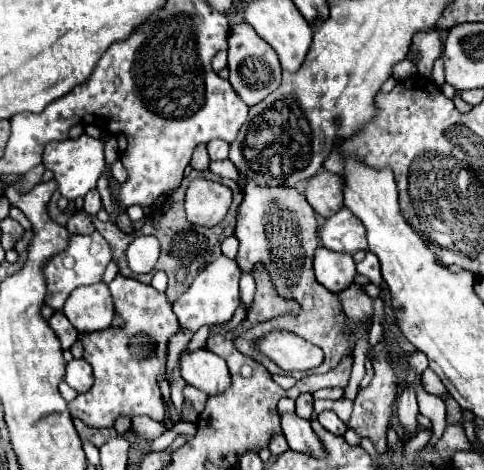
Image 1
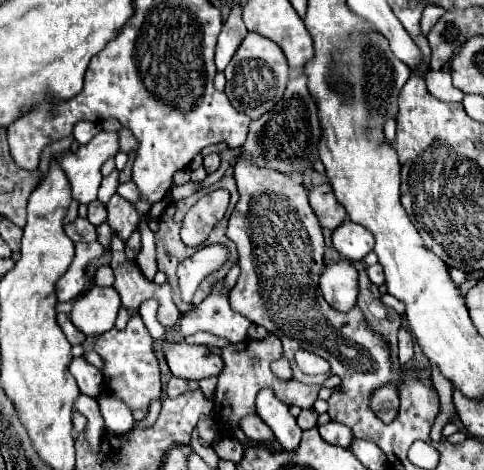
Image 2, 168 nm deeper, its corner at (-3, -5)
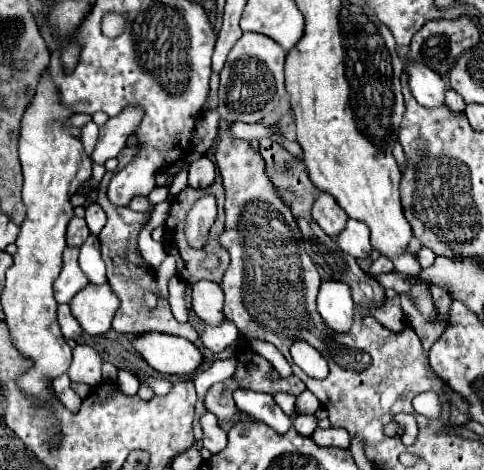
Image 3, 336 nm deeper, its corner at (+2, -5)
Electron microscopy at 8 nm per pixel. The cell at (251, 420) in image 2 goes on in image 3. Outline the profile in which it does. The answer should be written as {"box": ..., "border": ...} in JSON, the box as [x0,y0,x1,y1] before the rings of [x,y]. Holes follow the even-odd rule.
{"box":[204,378,240,422],"border":[[[232,378],[226,380],[226,382],[214,384],[214,386],[208,390],[206,398],[204,398],[204,404],[206,404],[208,412],[216,414],[218,420],[222,420],[222,422],[228,422],[228,420],[234,422],[234,418],[240,416],[240,410],[238,410],[238,406],[234,404],[234,398],[232,398],[232,392],[234,392],[236,388],[238,388],[238,384],[236,384]]]}

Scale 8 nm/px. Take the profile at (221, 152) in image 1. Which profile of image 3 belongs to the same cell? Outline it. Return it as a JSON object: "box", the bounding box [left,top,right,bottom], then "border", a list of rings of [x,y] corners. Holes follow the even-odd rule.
{"box":[188,156,216,188],"border":[[[202,156],[200,160],[196,160],[196,162],[190,164],[190,170],[188,170],[188,186],[206,188],[206,186],[210,186],[214,182],[214,176],[216,176],[214,162],[208,156]]]}

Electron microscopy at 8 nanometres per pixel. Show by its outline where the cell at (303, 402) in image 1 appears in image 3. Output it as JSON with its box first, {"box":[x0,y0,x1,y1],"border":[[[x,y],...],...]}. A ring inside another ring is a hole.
{"box":[294,416,318,436],"border":[[[296,416],[294,418],[294,428],[302,434],[302,436],[312,436],[312,432],[316,430],[318,420],[316,416]]]}

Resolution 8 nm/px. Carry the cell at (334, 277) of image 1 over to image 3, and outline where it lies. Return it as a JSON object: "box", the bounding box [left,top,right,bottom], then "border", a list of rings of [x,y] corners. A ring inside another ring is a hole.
{"box":[318,280,354,332],"border":[[[324,280],[318,292],[318,312],[332,330],[346,332],[354,316],[354,302],[350,288],[344,282]]]}

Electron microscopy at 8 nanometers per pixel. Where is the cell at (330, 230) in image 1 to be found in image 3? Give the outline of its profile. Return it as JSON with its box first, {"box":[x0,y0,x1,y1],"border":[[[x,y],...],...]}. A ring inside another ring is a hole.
{"box":[336,220,372,260],"border":[[[356,220],[346,222],[344,232],[340,232],[336,236],[336,244],[340,246],[340,250],[354,256],[356,260],[366,258],[372,252],[370,230],[368,230],[368,226],[364,226],[364,222],[356,222]]]}

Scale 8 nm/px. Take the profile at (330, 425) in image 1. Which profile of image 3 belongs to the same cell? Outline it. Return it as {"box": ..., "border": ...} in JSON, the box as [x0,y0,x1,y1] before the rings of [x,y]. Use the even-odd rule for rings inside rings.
{"box":[312,428,350,448],"border":[[[316,428],[312,434],[312,440],[318,446],[338,446],[338,448],[348,448],[350,446],[350,436],[342,428]]]}

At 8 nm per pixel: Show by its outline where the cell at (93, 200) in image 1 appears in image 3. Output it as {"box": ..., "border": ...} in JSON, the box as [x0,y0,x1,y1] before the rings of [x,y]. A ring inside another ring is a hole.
{"box":[86,202,106,234],"border":[[[90,202],[88,206],[86,206],[86,222],[88,222],[88,228],[90,228],[90,232],[92,234],[100,234],[100,230],[104,228],[104,224],[106,224],[106,214],[104,214],[104,210],[96,204],[96,202]]]}

